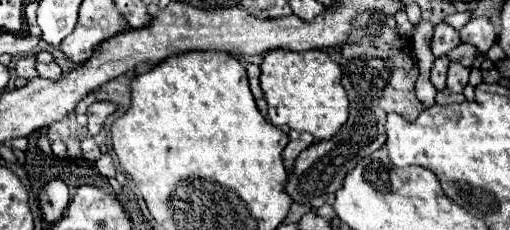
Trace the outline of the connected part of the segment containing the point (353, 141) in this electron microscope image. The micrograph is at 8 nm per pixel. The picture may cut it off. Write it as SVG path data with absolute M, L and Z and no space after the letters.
M388 18L384 32L368 40L364 32L354 32L354 42L342 48L342 84L350 100L350 116L348 122L332 136L330 140L314 142L308 150L304 150L294 164L294 170L288 174L284 190L288 196L312 210L318 210L326 204L328 196L334 194L342 178L348 170L356 166L364 156L380 150L386 142L384 138L384 124L390 112L398 112L408 122L414 122L418 114L424 110L414 94L414 82L418 78L418 60L412 48L412 42L400 38L394 30L394 18Z

